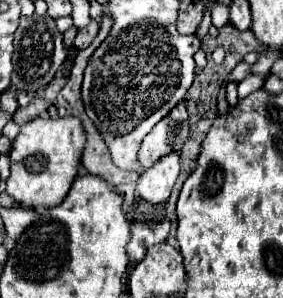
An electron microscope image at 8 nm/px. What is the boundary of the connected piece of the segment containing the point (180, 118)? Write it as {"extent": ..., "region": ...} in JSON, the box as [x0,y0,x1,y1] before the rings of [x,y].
{"extent":[138,105,188,169],"region":[[[176,105],[168,117],[160,121],[160,125],[154,125],[154,129],[144,137],[138,159],[144,169],[152,167],[154,161],[164,157],[164,153],[180,151],[184,141],[188,139],[188,113],[184,105]]]}

